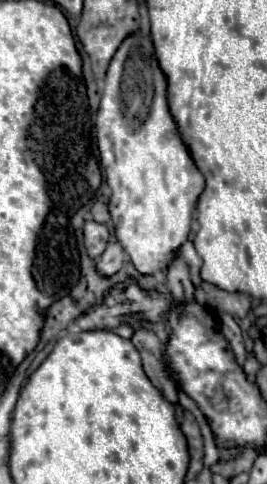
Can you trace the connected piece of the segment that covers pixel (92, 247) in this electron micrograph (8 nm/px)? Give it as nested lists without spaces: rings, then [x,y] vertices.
[[[96,221],[84,223],[84,243],[86,243],[86,249],[92,259],[98,259],[102,255],[108,239],[110,239],[110,233],[108,233],[106,225],[100,225]]]

